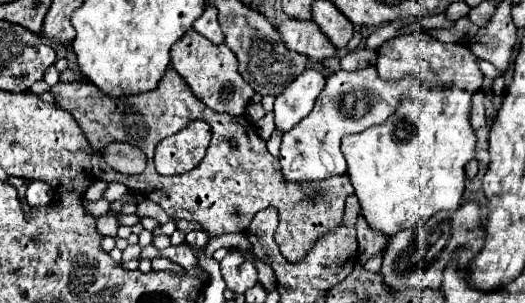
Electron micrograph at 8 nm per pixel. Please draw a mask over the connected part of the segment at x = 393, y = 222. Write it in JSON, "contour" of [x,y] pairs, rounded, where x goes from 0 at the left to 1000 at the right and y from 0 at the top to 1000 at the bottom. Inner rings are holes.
{"contour":[[[773,116],[750,122],[747,135],[735,135],[735,142],[720,162],[720,208],[716,208],[716,228],[720,228],[720,241],[724,241],[728,261],[747,261],[747,267],[770,254],[773,241],[789,241],[789,248],[800,254],[800,274],[796,274],[796,287],[789,294],[785,327],[770,327],[770,333],[762,340],[762,353],[754,360],[754,373],[743,380],[731,413],[705,419],[705,426],[697,426],[697,432],[690,432],[690,439],[682,439],[682,446],[663,446],[663,452],[651,465],[651,505],[655,505],[659,531],[663,531],[663,564],[659,564],[659,578],[667,584],[670,617],[674,617],[674,644],[678,644],[682,663],[686,663],[686,710],[701,729],[705,756],[712,756],[712,762],[720,762],[720,769],[728,769],[728,776],[735,776],[735,782],[750,782],[758,762],[766,762],[766,756],[773,756],[773,749],[804,749],[804,743],[808,743],[827,703],[834,703],[834,696],[869,696],[869,690],[876,683],[880,637],[884,637],[884,604],[888,604],[888,564],[884,564],[884,551],[888,551],[888,538],[891,538],[895,525],[903,525],[903,485],[907,485],[907,446],[903,446],[903,426],[899,426],[899,413],[895,413],[895,399],[891,399],[895,327],[899,327],[899,314],[914,294],[922,254],[918,254],[918,234],[914,234],[914,221],[910,221],[907,182],[895,168],[895,155],[891,155],[888,142],[846,149],[846,155],[834,155],[834,172],[827,168],[827,155],[823,155],[823,168],[804,168],[804,175],[800,175],[796,155],[773,149]]]}

